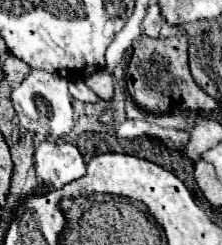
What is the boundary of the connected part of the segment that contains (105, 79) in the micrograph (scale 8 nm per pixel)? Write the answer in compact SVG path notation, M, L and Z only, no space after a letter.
M95 72L95 74L91 74L91 76L87 76L85 78L85 84L91 88L91 90L95 90L103 100L107 100L107 102L113 102L113 78L109 76L109 74L105 74L105 72Z

